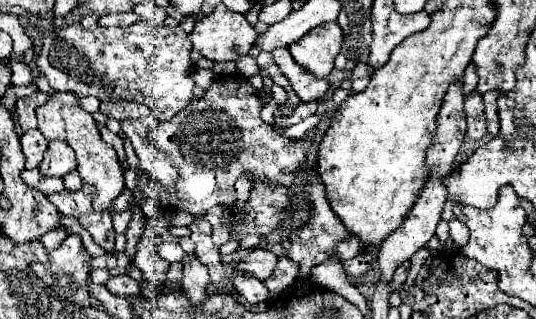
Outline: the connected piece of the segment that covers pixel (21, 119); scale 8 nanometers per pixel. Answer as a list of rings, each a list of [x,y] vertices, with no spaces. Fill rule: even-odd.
[[[34,92],[32,96],[24,96],[24,98],[18,98],[16,102],[16,120],[20,124],[20,128],[26,132],[28,128],[36,128],[38,122],[36,122],[36,108],[42,106],[46,102],[46,94],[42,92]]]

